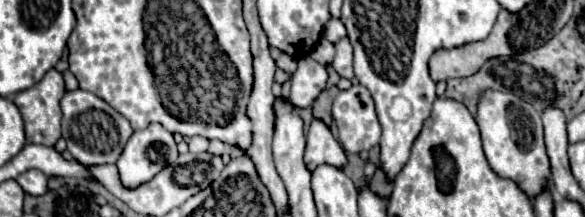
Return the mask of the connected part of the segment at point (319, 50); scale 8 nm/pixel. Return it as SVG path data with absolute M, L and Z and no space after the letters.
M320 38L320 42L310 52L310 58L324 64L324 66L328 66L332 62L332 58L334 58L334 44L328 42L326 38Z

